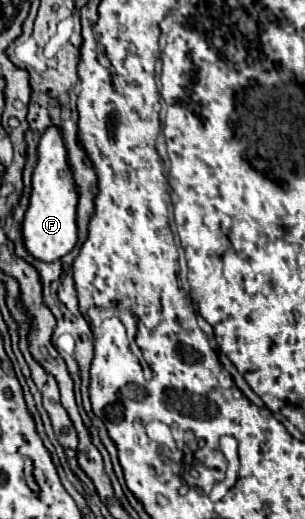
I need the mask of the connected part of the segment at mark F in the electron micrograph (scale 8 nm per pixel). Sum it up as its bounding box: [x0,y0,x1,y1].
[21,129,77,263]

